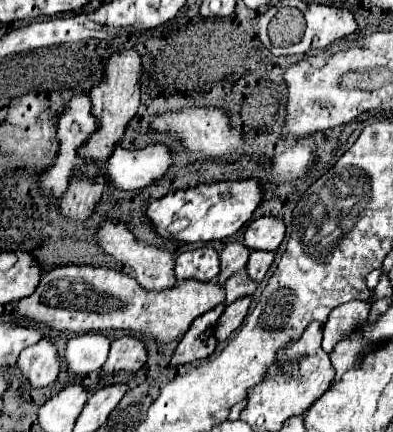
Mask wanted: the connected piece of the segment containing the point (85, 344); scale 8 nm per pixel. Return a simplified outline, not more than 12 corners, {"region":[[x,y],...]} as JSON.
{"region":[[82,333],[68,341],[72,375],[106,363],[110,339]]}

